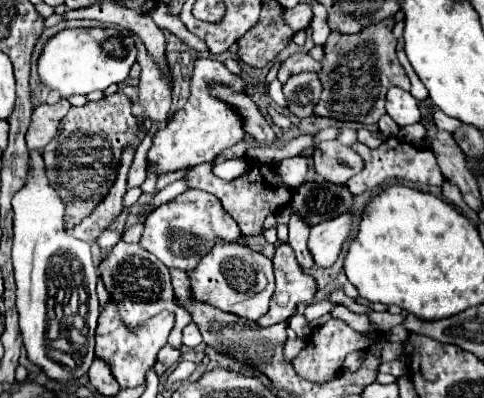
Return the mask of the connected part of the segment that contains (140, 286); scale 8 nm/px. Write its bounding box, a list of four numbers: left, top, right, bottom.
[100,242,192,348]

